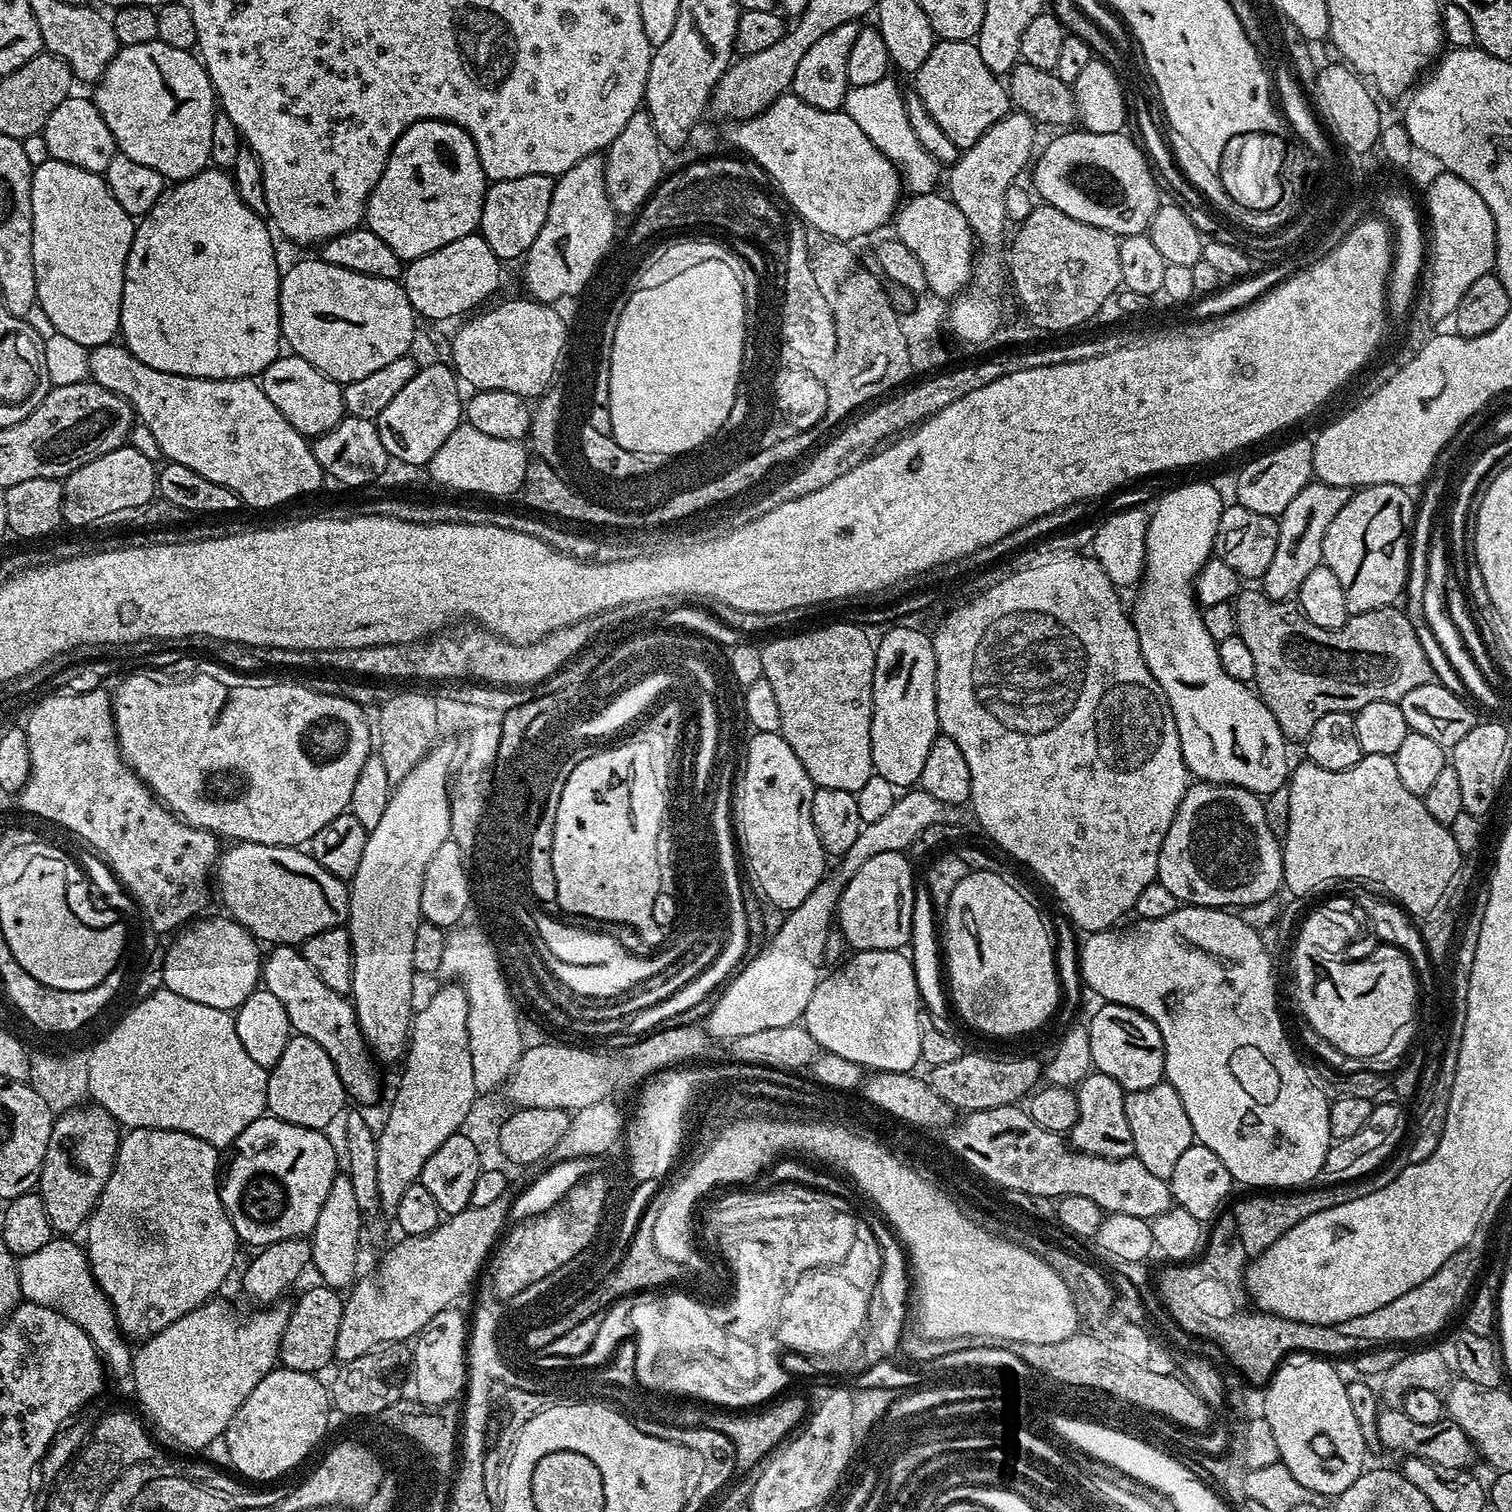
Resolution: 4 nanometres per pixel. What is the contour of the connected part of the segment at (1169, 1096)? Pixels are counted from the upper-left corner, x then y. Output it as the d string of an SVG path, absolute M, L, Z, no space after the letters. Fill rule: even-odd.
M1167 1082L1150 1086L1150 1090L1134 1090L1124 1097L1126 1122L1130 1122L1130 1134L1134 1137L1134 1157L1146 1166L1150 1173L1162 1180L1169 1180L1174 1174L1178 1158L1194 1143L1190 1114L1178 1098L1178 1090Z

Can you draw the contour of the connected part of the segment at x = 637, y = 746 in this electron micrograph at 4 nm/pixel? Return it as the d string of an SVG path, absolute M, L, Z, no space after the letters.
M647 731L644 732L630 737L625 744L620 744L617 748L604 748L601 752L600 750L593 751L592 755L584 762L578 762L578 766L574 767L570 778L566 779L566 784L562 789L562 798L558 803L557 818L554 820L553 830L552 858L554 882L556 883L555 903L558 907L560 906L562 911L569 912L572 916L585 916L586 919L596 920L596 922L625 923L626 926L632 927L649 946L656 946L656 944L660 946L664 944L662 942L665 929L656 920L655 899L662 891L659 876L662 864L654 858L654 852L657 849L657 831L662 827L663 814L666 813L666 800L669 798L670 786L666 782L666 774L674 764L674 754L672 758L672 741L674 740L671 735L657 736L654 740L656 744L648 744L650 736Z

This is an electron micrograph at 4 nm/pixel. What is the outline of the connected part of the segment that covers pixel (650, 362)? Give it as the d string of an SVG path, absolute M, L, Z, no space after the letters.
M700 264L664 287L633 293L618 318L610 354L608 405L616 444L647 458L667 458L697 448L725 427L741 380L745 335L740 286L724 264Z

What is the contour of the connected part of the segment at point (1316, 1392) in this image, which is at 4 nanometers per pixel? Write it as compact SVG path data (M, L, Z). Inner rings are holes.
M1293 1354L1273 1372L1262 1392L1262 1415L1274 1436L1279 1463L1320 1498L1340 1496L1366 1468L1366 1445L1346 1398L1346 1380L1332 1364L1323 1356Z

